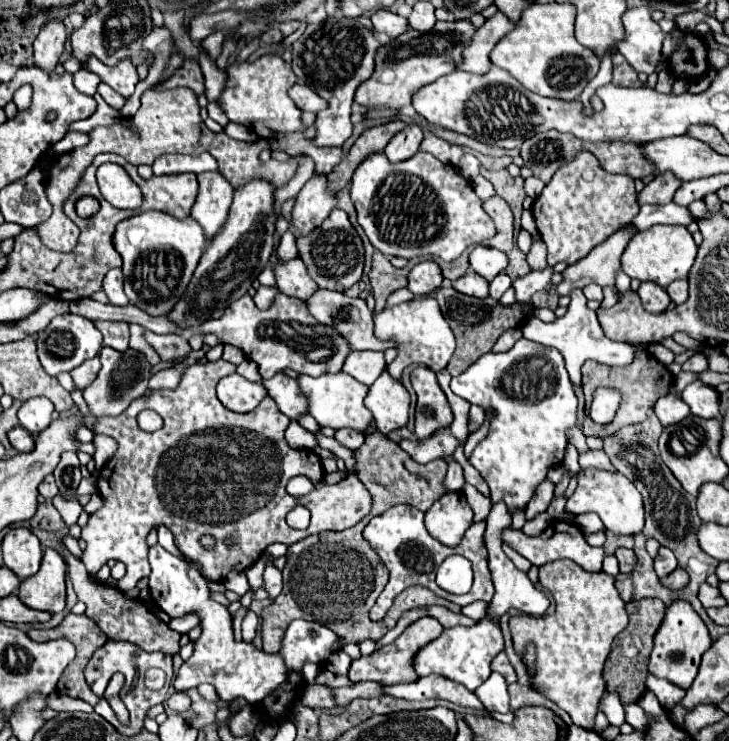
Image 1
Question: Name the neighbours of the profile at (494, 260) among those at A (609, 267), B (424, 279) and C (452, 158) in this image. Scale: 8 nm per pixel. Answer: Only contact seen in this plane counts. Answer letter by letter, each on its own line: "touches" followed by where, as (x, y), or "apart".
A: apart
B: apart
C: apart

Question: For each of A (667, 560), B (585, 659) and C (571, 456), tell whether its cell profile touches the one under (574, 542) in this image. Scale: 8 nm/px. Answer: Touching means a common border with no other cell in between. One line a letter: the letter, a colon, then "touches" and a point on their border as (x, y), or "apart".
A: apart
B: touches (572, 562)
C: apart

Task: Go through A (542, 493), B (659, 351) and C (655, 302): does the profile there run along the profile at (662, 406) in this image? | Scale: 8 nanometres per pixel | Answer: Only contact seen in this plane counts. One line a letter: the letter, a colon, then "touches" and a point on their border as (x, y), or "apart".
A: apart
B: apart
C: apart

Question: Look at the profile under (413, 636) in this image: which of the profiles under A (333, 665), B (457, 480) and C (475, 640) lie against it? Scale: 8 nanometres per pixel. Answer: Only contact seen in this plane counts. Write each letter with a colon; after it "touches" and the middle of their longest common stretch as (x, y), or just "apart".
A: touches (348, 668)
B: apart
C: touches (421, 648)

